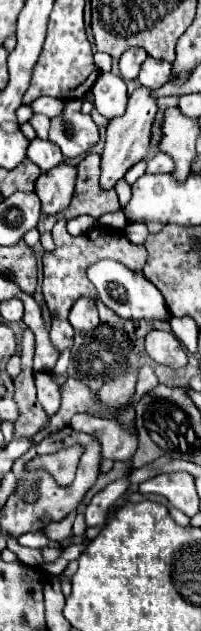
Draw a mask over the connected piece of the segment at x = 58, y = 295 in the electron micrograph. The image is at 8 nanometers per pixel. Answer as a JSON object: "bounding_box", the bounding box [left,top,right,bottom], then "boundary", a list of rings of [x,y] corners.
{"bounding_box":[43,220,147,352],"boundary":[[[59,220],[53,226],[53,238],[55,238],[55,252],[47,252],[43,256],[43,274],[45,274],[43,296],[45,296],[47,308],[49,308],[51,318],[53,318],[51,344],[59,352],[63,352],[63,350],[73,346],[73,336],[75,336],[75,330],[69,324],[69,308],[73,308],[73,304],[81,296],[89,296],[89,298],[97,300],[97,292],[95,292],[93,284],[87,280],[85,268],[91,262],[97,262],[101,258],[111,258],[111,260],[125,264],[129,270],[139,272],[139,270],[143,270],[143,266],[147,262],[147,250],[145,250],[145,246],[133,244],[123,232],[117,232],[117,230],[111,230],[105,226],[95,226],[81,236],[71,236],[65,228],[65,220]]]}

